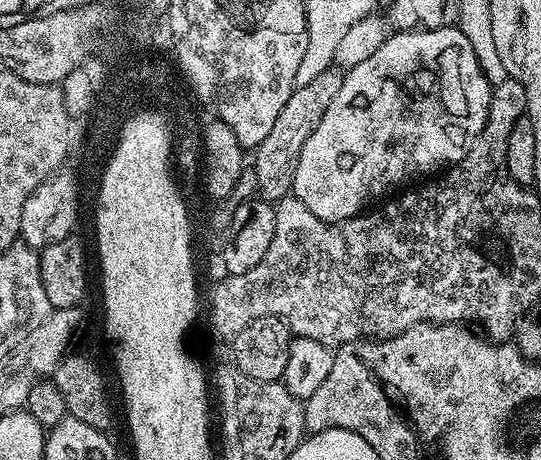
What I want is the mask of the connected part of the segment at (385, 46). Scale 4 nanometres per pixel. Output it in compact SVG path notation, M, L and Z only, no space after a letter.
M458 27L392 32L387 41L381 43L381 47L377 47L377 51L373 51L373 55L369 55L369 59L365 59L365 63L357 63L357 67L346 70L341 83L341 91L337 91L337 95L333 95L333 103L329 103L321 123L317 123L317 131L313 131L313 135L309 135L309 139L305 143L305 151L301 151L301 159L297 163L293 196L301 203L305 203L305 207L309 207L309 211L313 211L313 215L317 215L317 219L330 222L344 221L350 217L360 216L374 197L389 192L391 185L399 185L402 181L409 180L414 173L427 173L430 169L440 168L439 170L442 170L444 167L459 164L461 159L465 159L465 155L473 147L473 143L485 127L489 115L492 88L493 86L488 83L487 77L481 69L481 63L473 51L473 43L469 43L469 39L465 39L465 35Z

